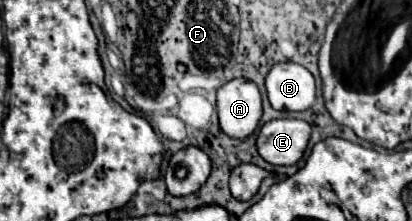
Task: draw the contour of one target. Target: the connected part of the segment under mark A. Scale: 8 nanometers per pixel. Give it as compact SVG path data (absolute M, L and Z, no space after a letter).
M235 78L217 90L221 130L231 138L247 138L259 126L263 104L255 82Z

